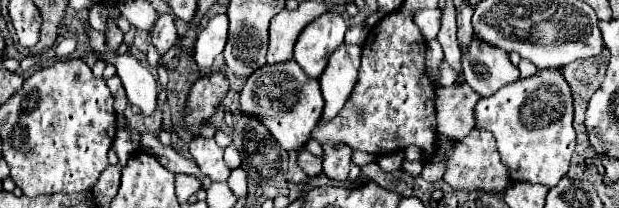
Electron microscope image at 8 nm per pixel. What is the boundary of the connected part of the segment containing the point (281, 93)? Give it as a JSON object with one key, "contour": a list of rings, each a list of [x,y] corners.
{"contour":[[[295,61],[279,63],[279,65],[265,65],[257,69],[241,91],[241,109],[253,113],[279,141],[285,151],[299,151],[307,145],[309,133],[319,123],[323,113],[323,97],[319,89],[319,81],[301,73]]]}

